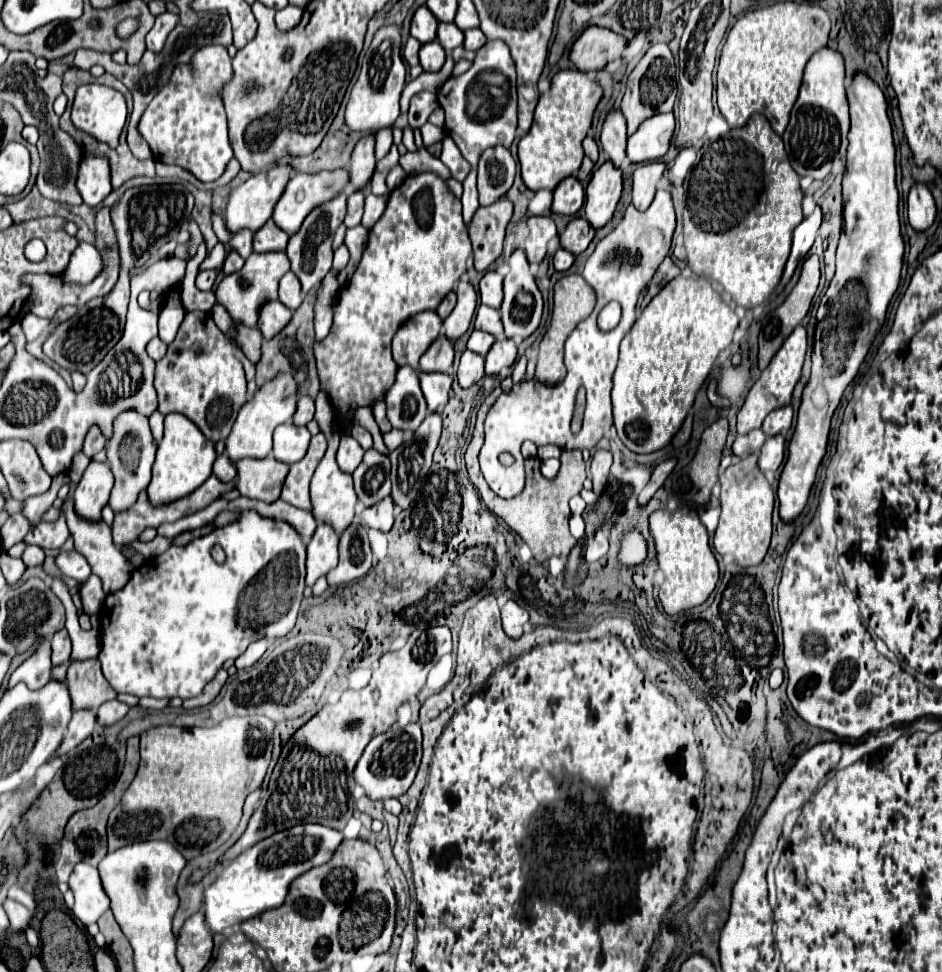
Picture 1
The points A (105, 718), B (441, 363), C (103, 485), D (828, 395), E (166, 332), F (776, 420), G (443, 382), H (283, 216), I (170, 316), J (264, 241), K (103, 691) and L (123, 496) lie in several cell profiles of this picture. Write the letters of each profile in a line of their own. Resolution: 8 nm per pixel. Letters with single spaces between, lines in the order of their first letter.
A
B
C
D
E I
F
G
H
J
K
L

